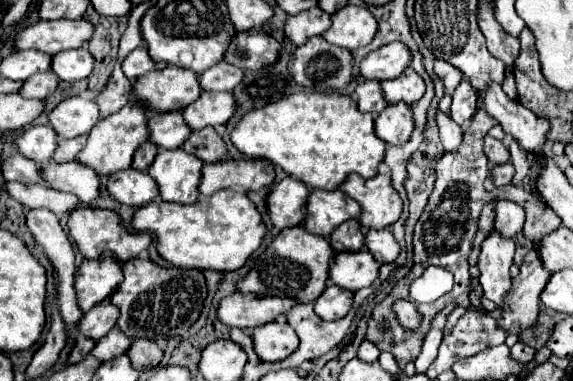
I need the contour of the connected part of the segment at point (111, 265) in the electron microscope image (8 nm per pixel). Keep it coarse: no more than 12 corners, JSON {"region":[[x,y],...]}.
{"region":[[110,251],[84,259],[74,283],[86,313],[110,297],[122,265]]}

